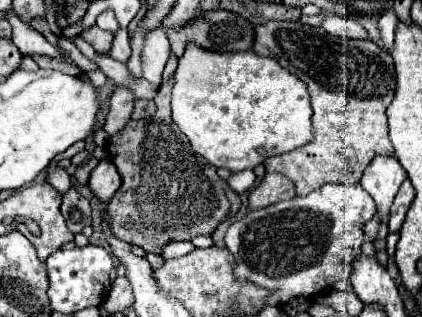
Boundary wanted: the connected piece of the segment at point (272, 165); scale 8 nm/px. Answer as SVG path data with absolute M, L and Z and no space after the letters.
M266 22L262 26L254 28L254 46L252 50L262 56L272 56L282 62L282 66L306 82L310 98L312 98L312 126L314 126L314 138L288 154L272 156L264 162L266 172L280 172L288 176L298 196L306 196L328 182L338 184L358 184L364 168L370 164L370 160L376 154L392 154L390 138L388 138L388 122L386 122L386 106L390 104L390 98L394 96L394 64L388 52L384 52L378 44L372 40L348 40L338 38L332 34L322 34L322 28L306 26L302 22Z

